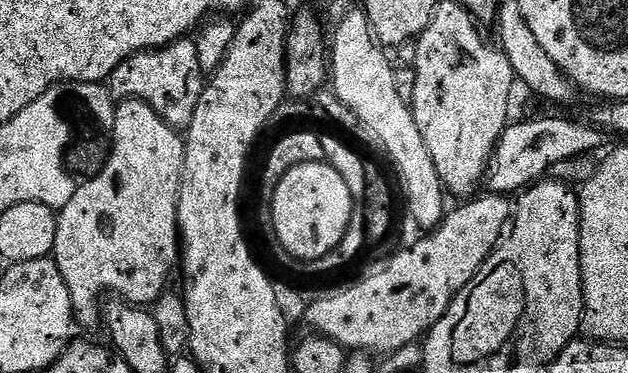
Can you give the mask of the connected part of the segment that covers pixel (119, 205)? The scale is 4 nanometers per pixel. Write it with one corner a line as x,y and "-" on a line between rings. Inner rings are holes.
128,98
120,101
115,107
115,136
111,139
111,156
107,159
107,163
103,166
103,171
88,178
83,185
77,188
77,192
73,192
73,196
69,200
69,204
65,204
62,210
58,211
57,217
57,240
55,241
55,249
53,257
57,268
61,272
61,276
65,280
65,284
69,288
69,296
71,297
71,307
75,309
75,316
78,325
83,326
99,326
101,322
101,301
103,290
116,290
118,297
124,302
130,302
132,306
140,308
150,307
158,298
168,289
167,277
171,274
171,269
176,269
177,263
181,258
181,235
179,233
179,193
181,192
181,184
183,183
183,161
185,160
185,138
178,130
174,130
169,124
165,124
165,120
161,120
161,116
157,116
157,112
153,112
153,108
149,108
144,102
137,101
136,98

